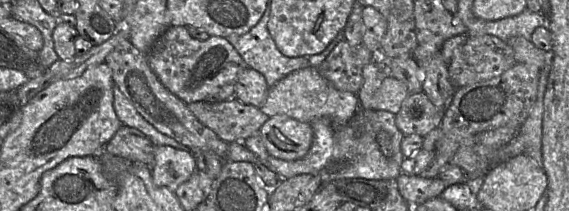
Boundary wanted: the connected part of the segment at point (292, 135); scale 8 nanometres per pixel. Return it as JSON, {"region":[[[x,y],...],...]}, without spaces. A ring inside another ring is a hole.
{"region":[[[274,115],[259,130],[269,155],[282,160],[304,157],[313,142],[311,123],[301,122],[286,115]]]}

